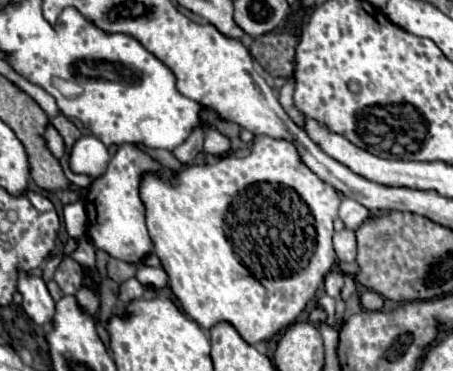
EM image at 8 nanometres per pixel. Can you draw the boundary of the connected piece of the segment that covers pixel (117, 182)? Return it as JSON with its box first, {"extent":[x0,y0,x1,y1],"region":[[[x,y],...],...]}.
{"extent":[85,144,175,264],"region":[[[121,144],[117,154],[111,158],[107,172],[101,178],[95,178],[91,182],[91,188],[87,188],[85,196],[85,210],[89,216],[89,232],[95,248],[105,250],[109,256],[119,258],[123,262],[139,264],[153,252],[153,242],[147,232],[145,224],[145,206],[139,196],[141,178],[145,174],[157,174],[161,180],[171,182],[175,178],[175,172],[161,166],[157,160],[153,160],[147,152],[143,152],[137,144]]]}

